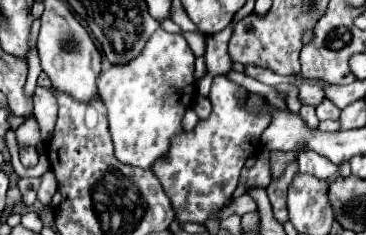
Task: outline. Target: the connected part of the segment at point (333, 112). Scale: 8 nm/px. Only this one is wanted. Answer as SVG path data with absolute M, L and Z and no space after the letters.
M324 99L318 107L316 107L316 115L318 115L318 119L320 121L324 121L324 119L338 119L338 115L340 115L340 109L330 101L330 99Z

